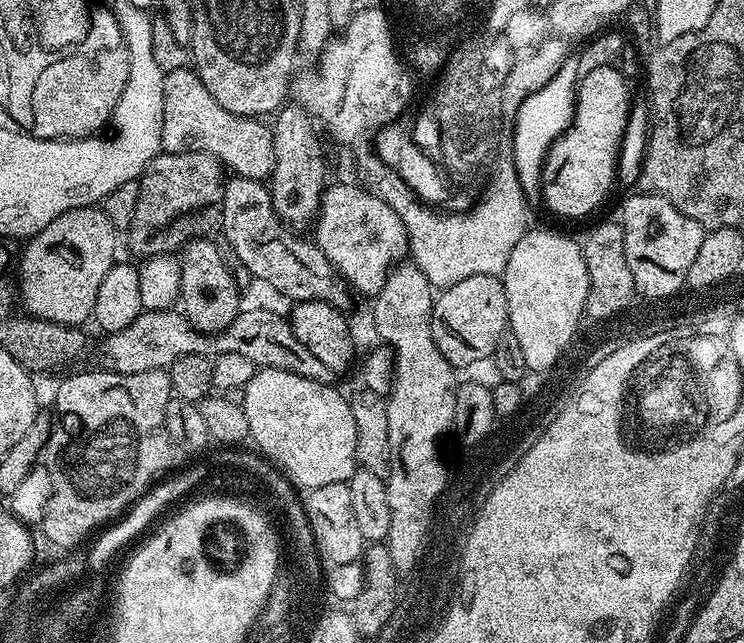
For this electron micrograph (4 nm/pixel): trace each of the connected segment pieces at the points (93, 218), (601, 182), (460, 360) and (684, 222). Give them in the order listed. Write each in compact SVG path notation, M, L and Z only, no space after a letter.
M103 207L94 212L77 212L76 209L54 218L50 226L46 226L37 236L32 237L32 247L28 249L28 255L24 260L24 297L33 312L42 316L53 318L53 323L80 326L83 320L93 315L96 310L98 288L102 286L102 280L117 263L116 236L118 229L106 218Z
M606 67L582 76L584 92L580 92L578 122L572 132L560 138L556 152L548 158L548 193L542 200L560 216L584 216L594 211L607 198L612 180L614 184L617 179L618 157L630 115L628 84L619 70Z
M474 274L443 289L432 305L432 328L438 350L453 366L487 361L498 346L498 338L509 331L503 279L500 276Z
M635 194L624 204L624 245L626 262L636 289L652 296L664 295L676 288L680 279L688 279L689 261L702 247L706 229L694 218L686 218L666 198L651 194Z

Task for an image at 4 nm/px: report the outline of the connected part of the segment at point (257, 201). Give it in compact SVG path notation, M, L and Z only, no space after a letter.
M233 175L225 179L224 200L219 206L219 227L224 227L224 236L233 254L250 275L257 276L274 291L289 296L289 301L321 300L335 308L347 309L350 289L343 276L317 244L295 236L292 233L295 231L280 219L272 209L272 193L267 183Z

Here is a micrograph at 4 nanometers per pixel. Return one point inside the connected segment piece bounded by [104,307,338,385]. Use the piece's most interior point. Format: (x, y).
(154, 340)

